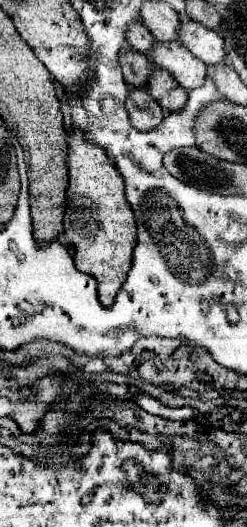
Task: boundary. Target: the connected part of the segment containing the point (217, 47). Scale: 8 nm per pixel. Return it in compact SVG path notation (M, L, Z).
M185 20L179 28L179 40L195 58L199 58L207 66L217 66L225 58L223 40L217 32L193 22Z

